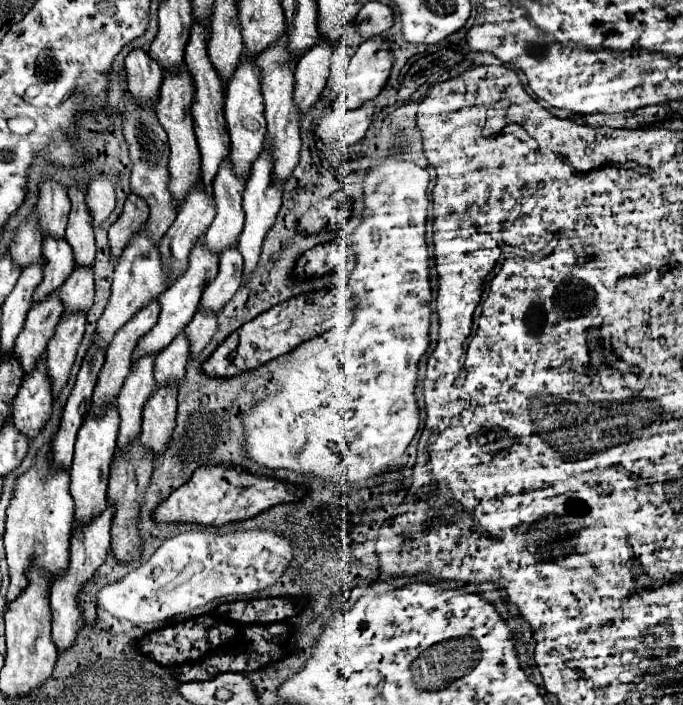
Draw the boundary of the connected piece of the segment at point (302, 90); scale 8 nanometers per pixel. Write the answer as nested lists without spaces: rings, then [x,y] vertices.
[[[320,39],[316,47],[300,57],[296,65],[296,107],[300,109],[300,115],[308,113],[314,107],[322,89],[326,87],[332,53],[334,47]]]

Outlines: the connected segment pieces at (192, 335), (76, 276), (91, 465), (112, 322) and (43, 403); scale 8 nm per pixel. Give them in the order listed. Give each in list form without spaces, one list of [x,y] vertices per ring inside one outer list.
[[[196,311],[192,323],[186,327],[186,337],[190,341],[190,359],[200,355],[200,351],[208,345],[208,341],[212,341],[216,329],[218,329],[218,323],[214,313]]]
[[[76,267],[68,281],[60,287],[60,301],[64,301],[64,309],[86,313],[94,301],[94,275],[90,269]]]
[[[110,405],[102,417],[94,417],[90,413],[86,417],[84,425],[78,431],[74,461],[72,461],[72,467],[70,467],[70,493],[74,497],[74,521],[72,521],[72,525],[76,525],[76,521],[88,521],[88,517],[92,517],[92,513],[100,513],[100,509],[104,509],[104,505],[108,505],[106,503],[106,489],[108,489],[108,473],[110,473],[112,457],[114,457],[114,451],[116,451],[118,425],[120,425],[118,409],[116,409],[116,405]]]
[[[144,231],[136,233],[132,237],[130,245],[124,249],[122,257],[118,259],[118,265],[114,271],[114,281],[112,281],[112,295],[110,295],[104,315],[98,321],[94,345],[98,345],[100,349],[106,349],[110,345],[114,333],[128,323],[128,317],[132,317],[136,311],[144,309],[144,305],[148,305],[148,301],[156,301],[160,297],[160,293],[166,289],[166,281],[168,281],[168,275],[166,275],[164,263],[160,259],[158,247],[152,245],[152,241],[146,237]]]
[[[32,371],[22,381],[22,387],[12,403],[12,423],[28,439],[34,439],[52,417],[50,391],[50,379],[44,371]]]

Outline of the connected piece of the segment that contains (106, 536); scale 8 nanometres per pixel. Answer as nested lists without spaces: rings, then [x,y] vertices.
[[[108,505],[108,509],[100,517],[92,519],[88,525],[76,529],[72,533],[72,539],[70,539],[70,567],[52,585],[52,591],[50,591],[52,639],[56,641],[56,649],[60,649],[60,653],[64,653],[64,649],[70,649],[72,647],[72,641],[76,641],[76,633],[80,631],[80,625],[84,625],[84,615],[80,613],[78,595],[80,595],[82,585],[96,575],[98,567],[104,563],[104,557],[110,551],[110,523],[112,523],[112,513],[114,513],[114,509]]]

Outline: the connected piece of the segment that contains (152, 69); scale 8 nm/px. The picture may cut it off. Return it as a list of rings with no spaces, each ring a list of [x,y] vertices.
[[[142,49],[130,51],[126,57],[126,83],[128,93],[136,97],[136,101],[156,101],[160,93],[160,65]]]

